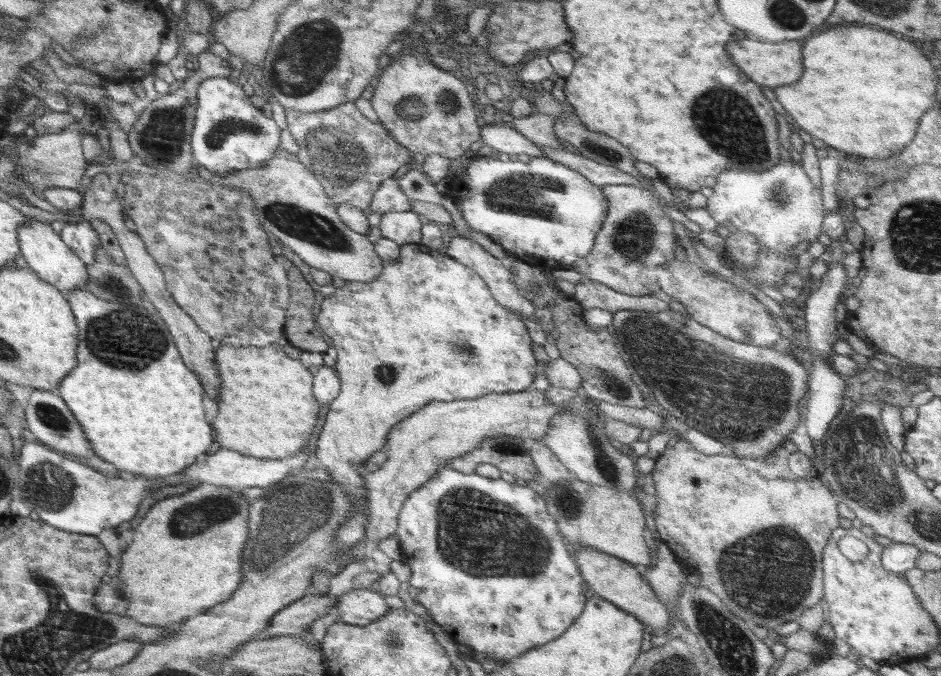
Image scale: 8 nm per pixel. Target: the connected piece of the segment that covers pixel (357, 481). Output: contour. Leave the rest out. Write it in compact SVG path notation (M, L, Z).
M414 243L400 247L400 258L396 259L396 262L384 262L383 273L377 279L368 283L350 281L346 286L337 288L332 295L325 296L324 300L320 302L320 314L318 314L320 328L326 336L329 336L329 339L332 340L332 346L336 348L337 358L334 368L338 379L340 379L340 389L339 395L329 405L327 416L324 418L324 426L322 426L322 431L316 442L316 456L321 460L323 468L329 472L330 478L347 490L355 506L353 514L346 517L346 521L337 530L339 555L347 555L349 546L360 542L366 534L368 515L367 510L365 510L367 500L365 500L365 482L363 479L364 468L359 468L359 466L375 452L382 450L387 442L387 436L394 430L395 426L398 426L400 422L408 419L415 412L420 411L421 408L433 400L441 400L442 402L452 402L456 399L474 400L491 392L502 394L503 392L528 390L533 384L535 375L539 372L537 368L540 359L532 352L533 341L528 335L529 331L514 313L498 304L492 297L484 280L476 275L472 268L467 268L444 253L432 252L421 243Z

